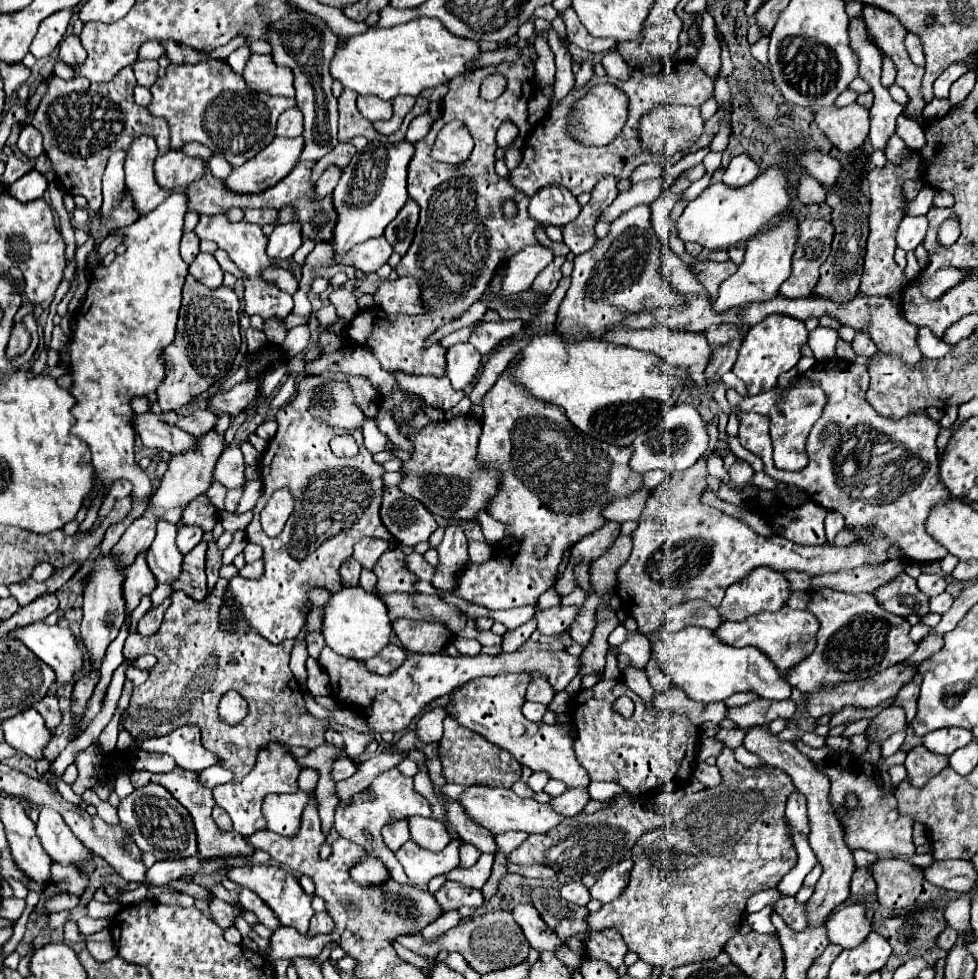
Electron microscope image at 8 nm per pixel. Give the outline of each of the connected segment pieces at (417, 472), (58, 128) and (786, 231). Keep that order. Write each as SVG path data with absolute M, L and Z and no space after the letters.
M471 414L435 422L431 428L425 426L415 432L415 436L409 438L413 442L411 460L401 466L401 492L417 498L431 514L449 520L477 520L477 514L487 510L489 500L499 490L499 472L477 460L479 436L481 420Z
M123 68L113 82L91 84L85 76L75 74L71 80L61 80L51 76L47 80L47 92L39 102L33 116L33 126L43 134L43 148L53 164L53 172L65 192L85 196L89 208L95 212L101 208L101 178L111 152L129 148L129 144L141 136L149 134L157 140L159 152L169 152L169 128L163 118L151 116L147 108L133 102L135 88L133 70Z
M785 214L785 218L781 218L781 222L777 226L771 226L769 230L765 230L765 234L751 238L745 246L745 258L743 258L739 270L721 284L719 296L715 300L715 310L723 312L729 308L743 308L749 302L769 300L769 298L777 296L779 286L791 274L791 256L795 252L797 234L799 234L797 218Z

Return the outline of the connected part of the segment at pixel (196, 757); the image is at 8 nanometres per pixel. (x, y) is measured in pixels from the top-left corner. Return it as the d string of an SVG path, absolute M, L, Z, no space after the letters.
M196 726L177 728L161 738L147 738L141 742L141 748L145 752L169 754L173 756L177 766L195 772L219 764L219 758L215 754L209 754L209 750L201 746L201 733Z

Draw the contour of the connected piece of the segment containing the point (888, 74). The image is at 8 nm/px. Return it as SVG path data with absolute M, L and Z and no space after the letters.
M883 56L883 76L881 76L881 82L887 88L895 82L895 66L893 66L893 62L887 56Z

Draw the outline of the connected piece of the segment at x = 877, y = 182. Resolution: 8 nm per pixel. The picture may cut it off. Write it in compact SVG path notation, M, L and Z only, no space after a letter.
M909 158L909 162L905 164L891 164L887 162L885 168L871 168L869 170L869 194L871 194L871 218L869 218L869 232L866 254L863 264L863 273L860 280L859 294L863 296L889 296L889 294L897 294L901 292L901 288L905 286L905 274L903 270L897 266L893 254L895 254L895 232L901 224L901 220L905 218L905 206L907 200L903 196L903 182L907 178L913 180L922 180L919 174L923 174L923 162L921 158Z

